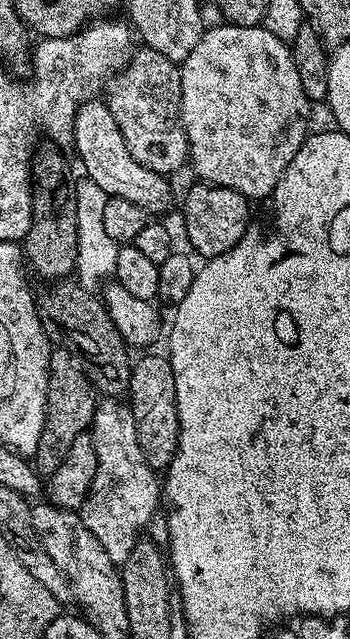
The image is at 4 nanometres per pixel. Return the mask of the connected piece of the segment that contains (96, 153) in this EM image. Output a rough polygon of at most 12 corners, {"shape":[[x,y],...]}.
{"shape":[[107,102],[76,109],[71,146],[108,196],[149,213],[172,203],[165,176],[130,153]]}

